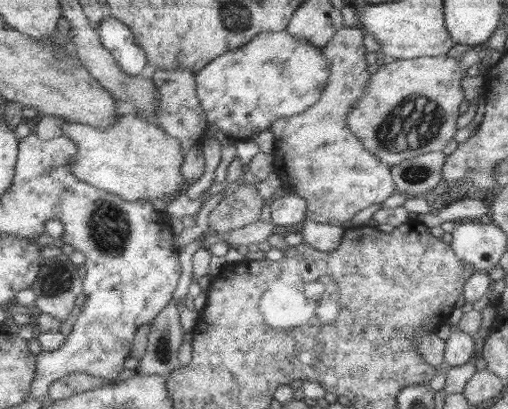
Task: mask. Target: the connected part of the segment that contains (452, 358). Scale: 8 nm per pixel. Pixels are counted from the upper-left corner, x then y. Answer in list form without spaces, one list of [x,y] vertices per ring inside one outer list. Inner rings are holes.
[[[456,307],[447,321],[451,327],[451,336],[446,341],[444,361],[449,367],[465,365],[475,352],[475,341],[473,335],[463,333],[459,330],[458,323],[463,317],[460,307]]]

